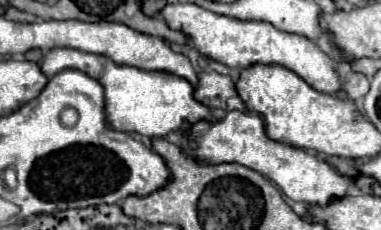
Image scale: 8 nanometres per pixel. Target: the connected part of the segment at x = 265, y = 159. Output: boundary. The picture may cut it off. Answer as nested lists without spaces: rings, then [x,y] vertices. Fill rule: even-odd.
[[[230,110],[218,122],[198,122],[198,126],[194,126],[194,138],[184,140],[188,142],[186,154],[198,158],[198,162],[206,164],[236,162],[248,166],[260,172],[262,176],[270,178],[272,182],[276,182],[282,188],[282,192],[296,202],[326,206],[334,196],[342,198],[352,184],[350,178],[340,176],[330,164],[326,164],[316,154],[270,140],[264,130],[264,120],[252,112]]]

